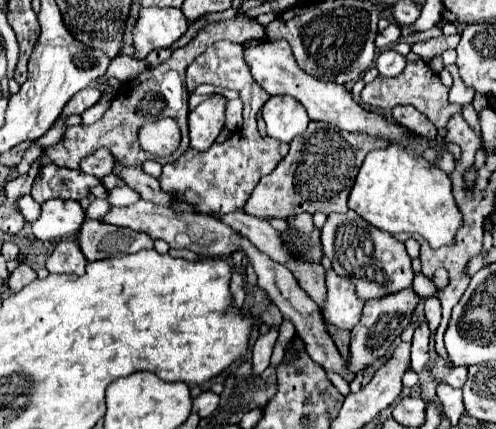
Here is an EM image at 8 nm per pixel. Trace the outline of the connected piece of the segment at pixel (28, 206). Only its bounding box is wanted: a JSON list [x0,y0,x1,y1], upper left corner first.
[19,196,41,222]

